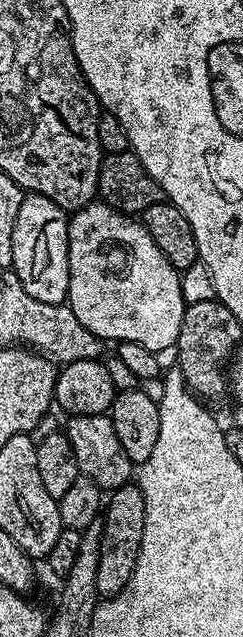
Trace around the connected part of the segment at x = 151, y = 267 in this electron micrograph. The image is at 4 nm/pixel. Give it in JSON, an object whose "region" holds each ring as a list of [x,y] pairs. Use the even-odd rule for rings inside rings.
{"region":[[[90,200],[85,206],[74,209],[69,219],[69,296],[67,305],[73,315],[79,320],[82,331],[94,334],[97,338],[114,338],[114,343],[134,342],[143,348],[160,352],[159,350],[172,351],[177,344],[180,325],[183,324],[183,316],[187,305],[187,297],[181,291],[182,275],[170,264],[168,256],[161,251],[161,245],[149,234],[144,222],[130,216],[123,210],[116,210],[104,200]]]}

